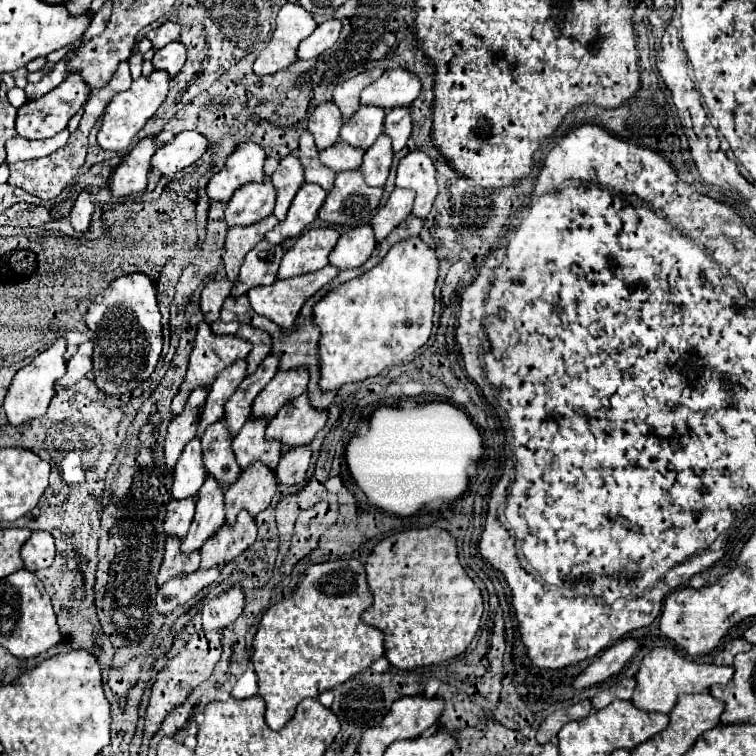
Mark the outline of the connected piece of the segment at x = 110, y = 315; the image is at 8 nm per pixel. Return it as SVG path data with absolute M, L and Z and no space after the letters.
M132 273L112 281L102 303L92 303L88 307L86 325L94 343L92 373L102 393L130 393L152 375L162 351L162 323L156 303L156 287L144 273Z

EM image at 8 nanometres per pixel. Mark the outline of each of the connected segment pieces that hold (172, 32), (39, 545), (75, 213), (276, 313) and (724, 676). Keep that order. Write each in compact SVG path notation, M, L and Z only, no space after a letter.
M166 21L158 29L148 31L146 37L152 41L154 49L160 49L160 47L172 43L172 41L178 41L178 37L180 37L180 25L178 23L172 23L172 21Z
M32 531L30 539L22 547L24 567L28 571L46 569L54 561L54 539L48 531Z
M82 191L76 199L76 203L72 205L70 211L70 223L74 225L76 231L86 233L90 227L90 219L92 219L92 211L94 211L94 203L92 203L92 195L88 191Z
M326 265L318 273L274 281L268 287L250 289L248 299L252 309L258 315L274 321L282 329L290 329L304 301L312 297L318 289L328 285L336 275L338 275L338 269L332 265Z
M654 647L640 665L636 675L636 689L632 695L632 703L642 711L660 711L670 713L682 693L706 693L714 683L728 683L734 675L734 667L718 667L712 663L694 663L690 659L680 657L670 647Z

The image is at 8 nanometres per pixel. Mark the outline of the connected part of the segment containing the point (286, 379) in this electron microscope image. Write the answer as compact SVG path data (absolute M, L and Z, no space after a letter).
M296 369L292 373L276 373L274 379L264 387L264 391L254 399L250 417L258 421L272 421L288 401L306 391L306 385L308 373L304 373L304 369Z

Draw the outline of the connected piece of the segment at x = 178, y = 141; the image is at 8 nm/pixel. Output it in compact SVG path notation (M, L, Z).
M182 131L170 143L162 145L154 153L152 167L158 169L162 175L172 175L172 173L196 163L206 153L208 147L210 147L210 141L202 133Z

